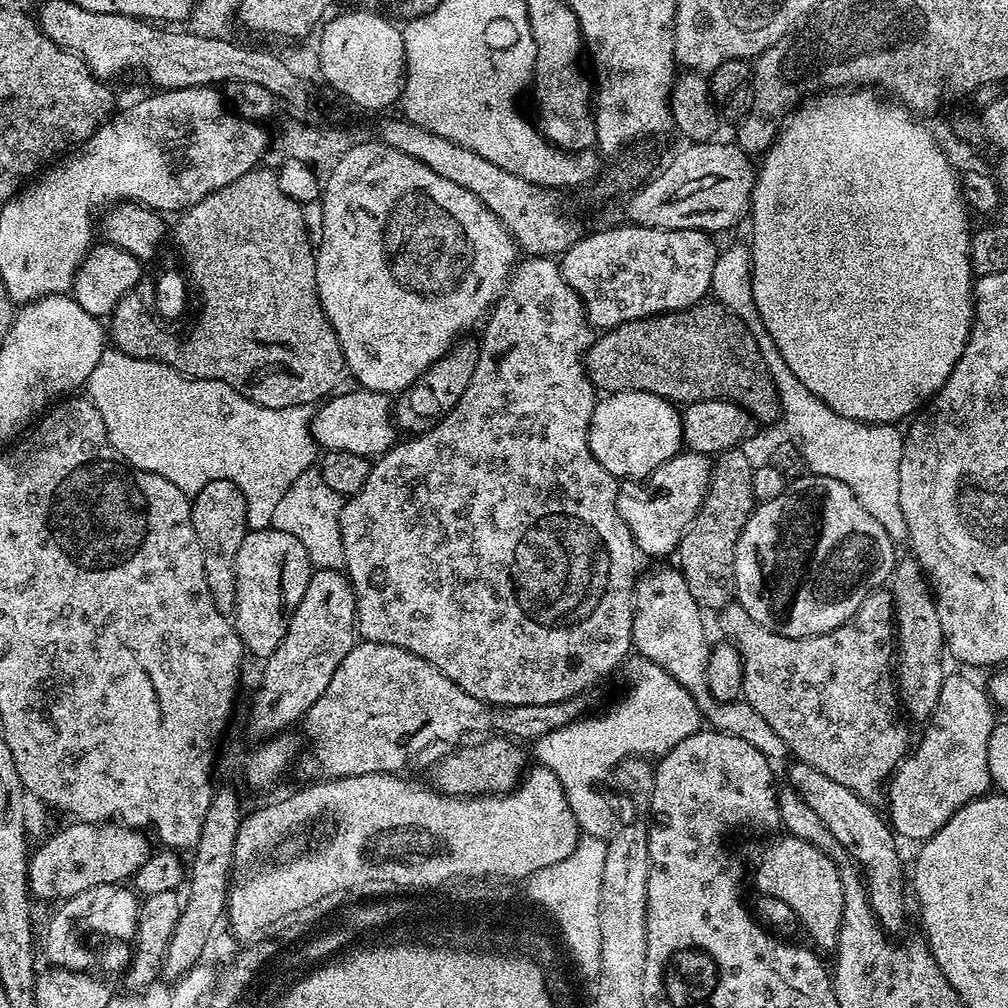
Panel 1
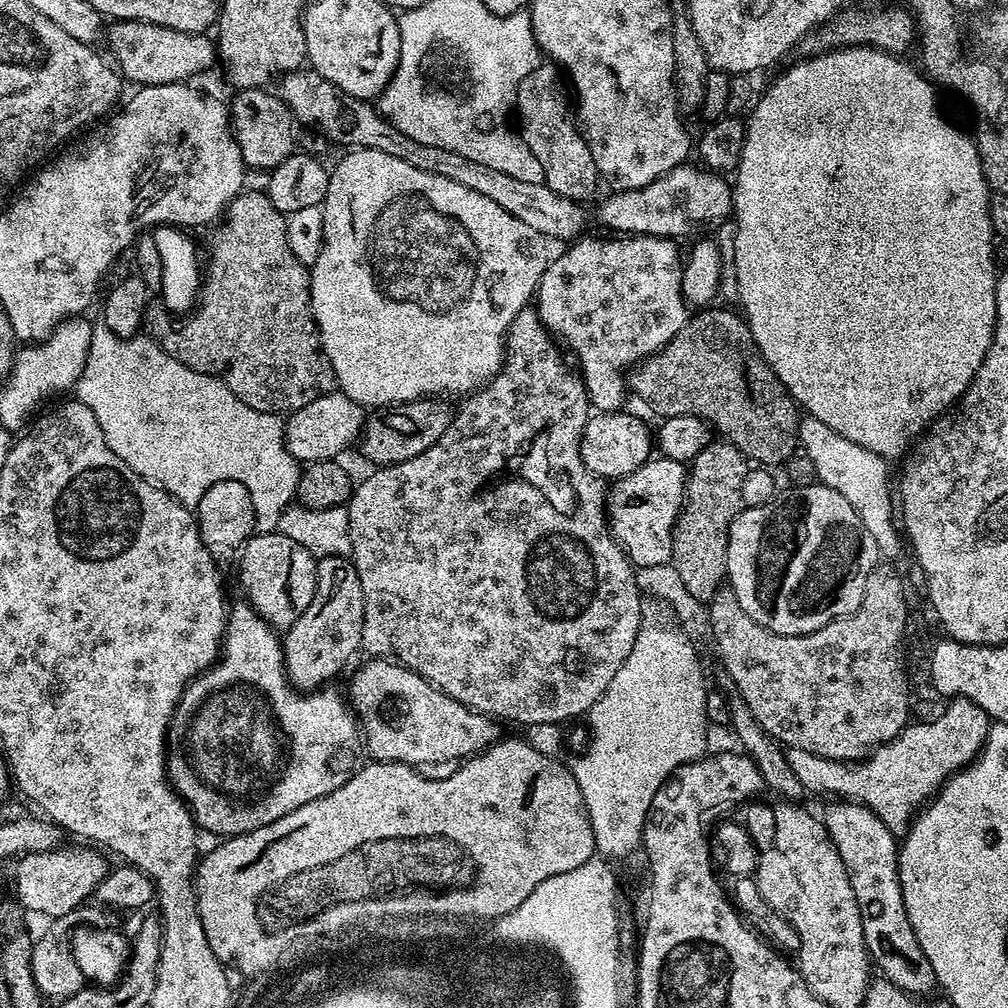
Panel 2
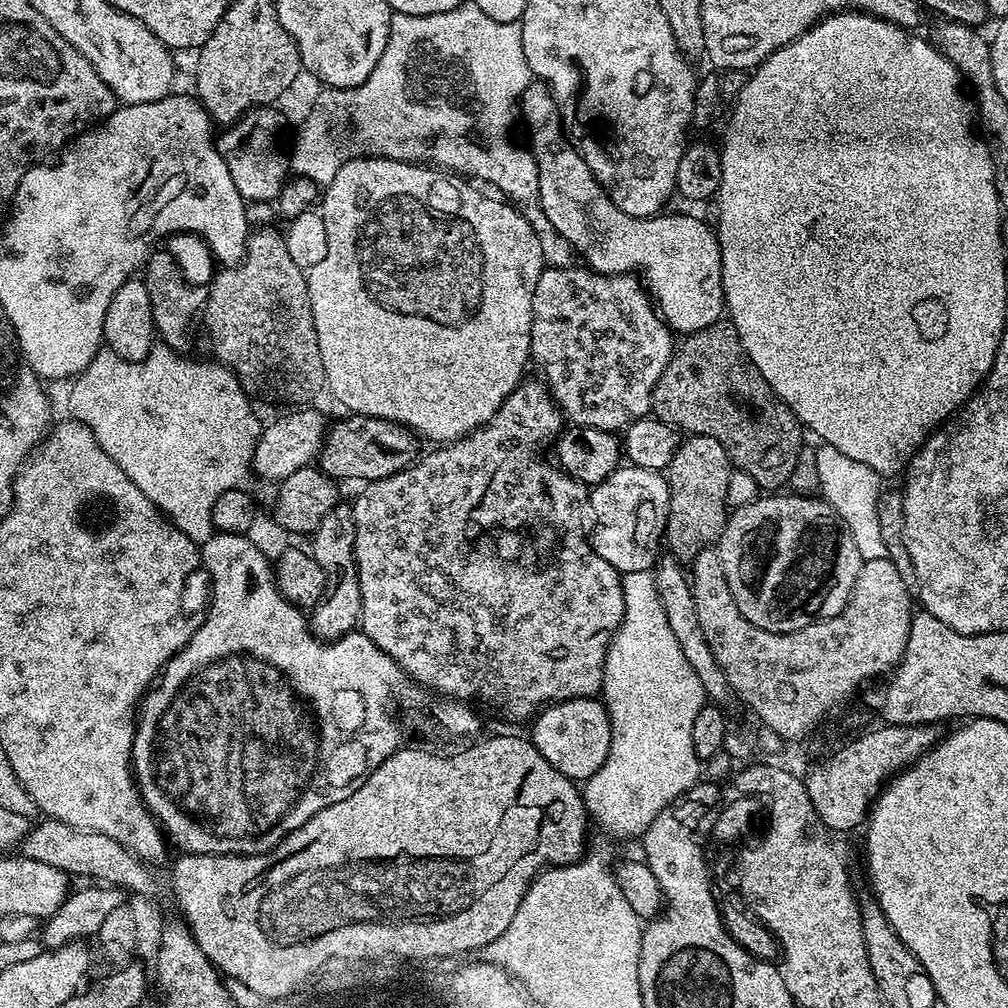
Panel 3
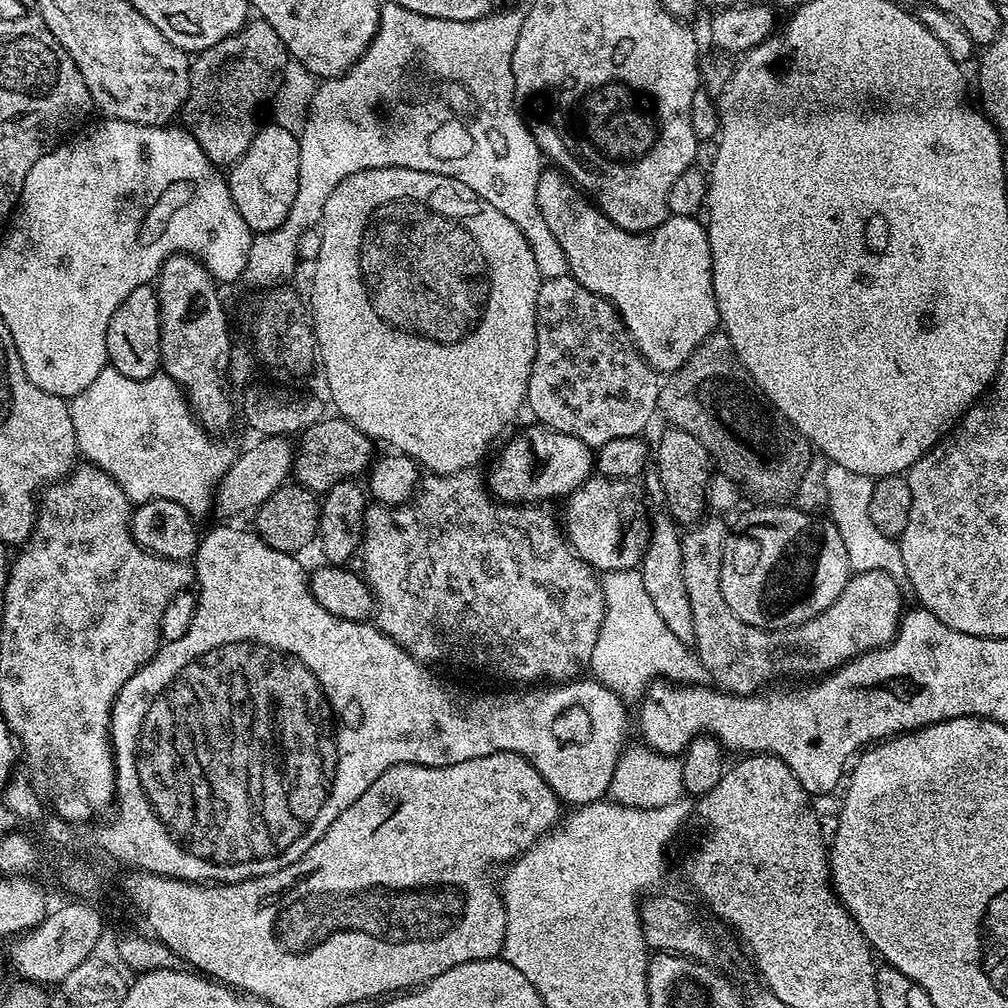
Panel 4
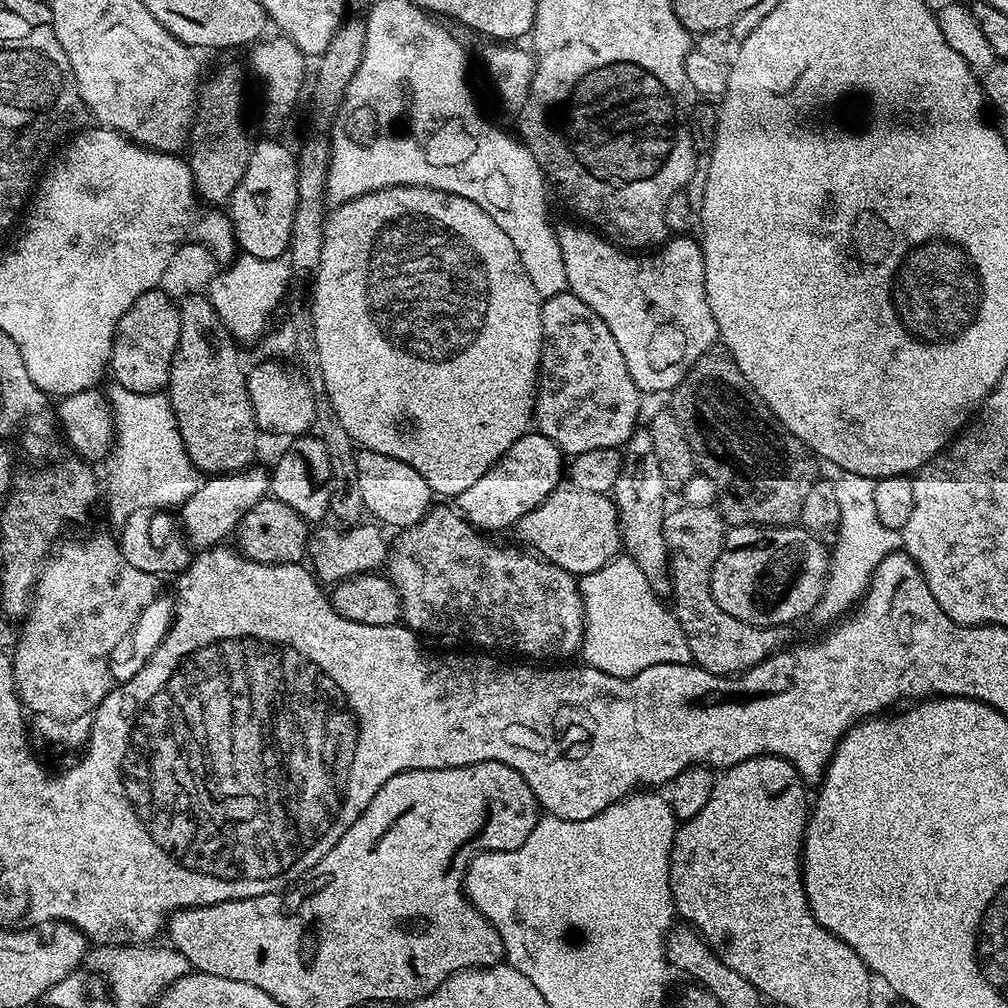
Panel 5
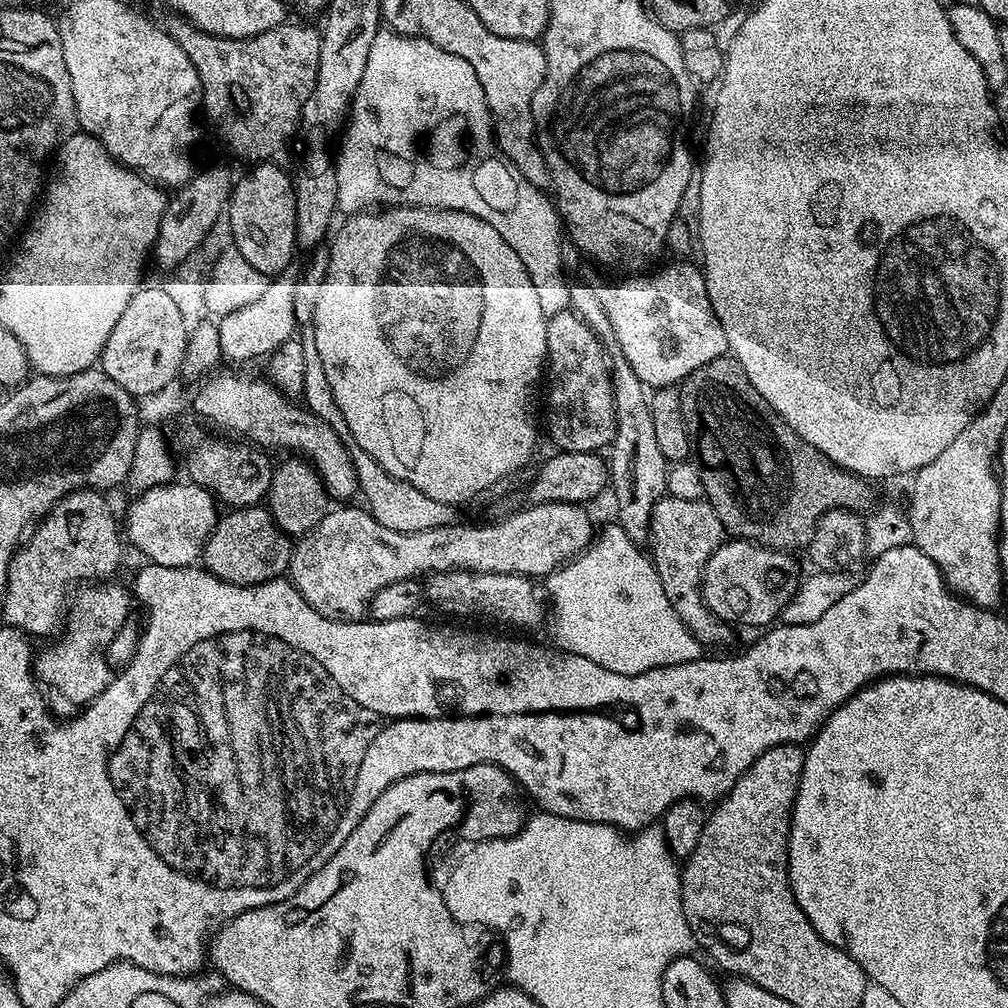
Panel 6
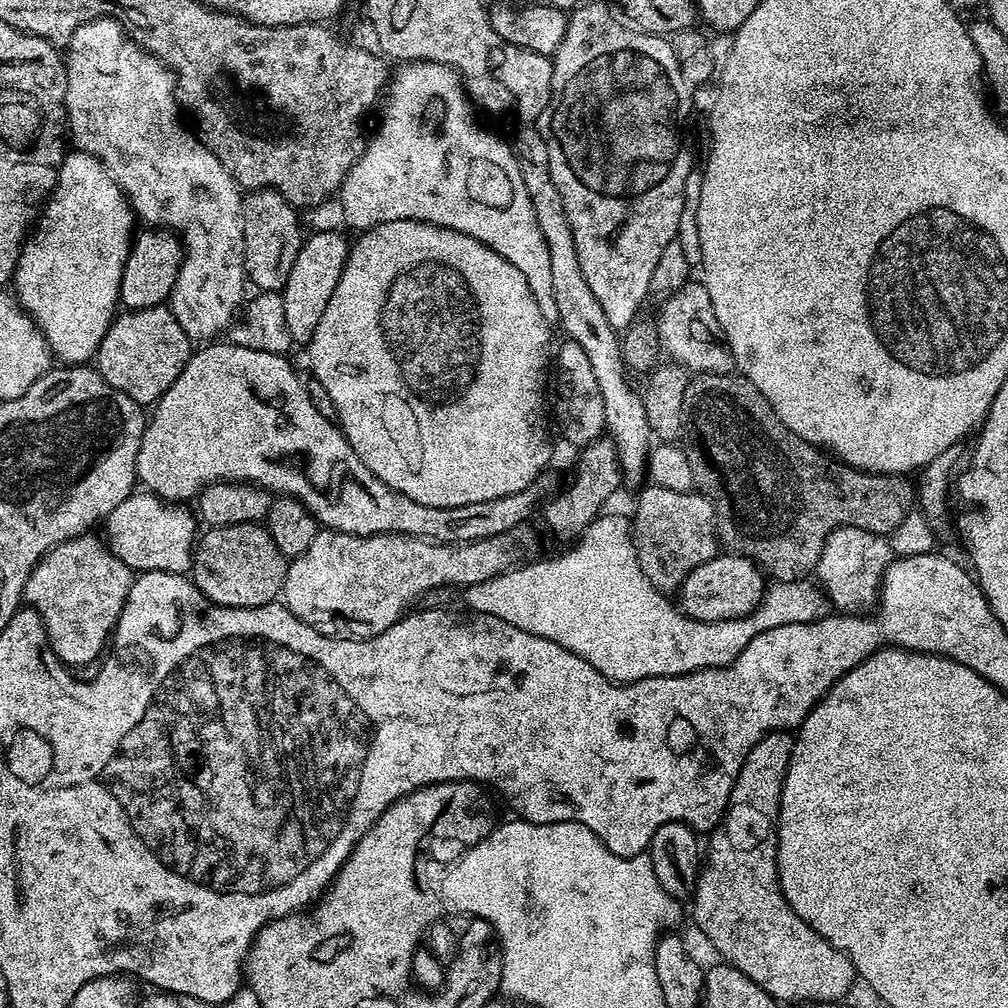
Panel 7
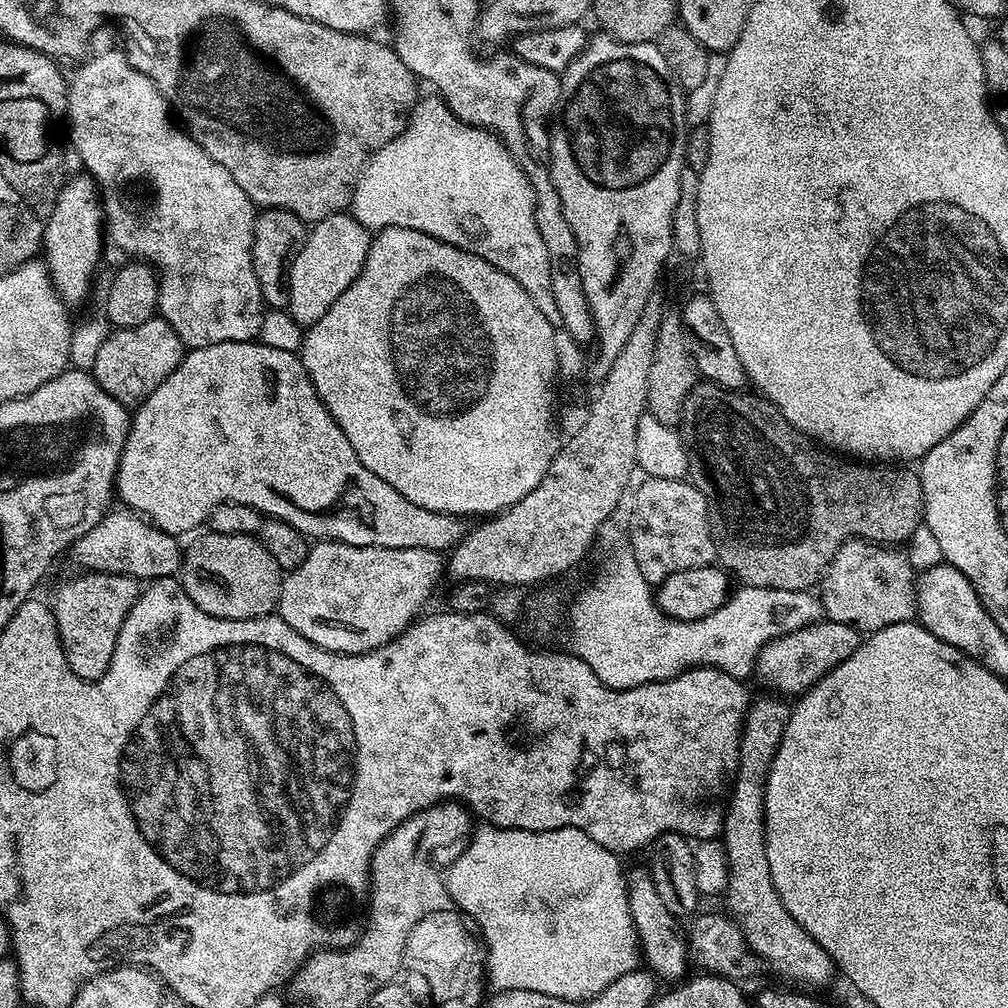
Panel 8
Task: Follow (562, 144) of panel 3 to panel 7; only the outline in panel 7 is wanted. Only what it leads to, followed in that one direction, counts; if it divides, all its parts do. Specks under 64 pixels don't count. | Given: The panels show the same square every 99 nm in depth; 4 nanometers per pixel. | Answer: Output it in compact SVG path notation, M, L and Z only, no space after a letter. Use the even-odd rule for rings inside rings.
M703 283L685 284L663 301L659 308L660 313L654 316L656 338L659 347L663 351L665 348L675 363L684 365L685 369L696 374L713 372L715 376L722 376L733 371L732 351L728 349L728 343L718 326L718 318L714 318L710 294L704 289Z

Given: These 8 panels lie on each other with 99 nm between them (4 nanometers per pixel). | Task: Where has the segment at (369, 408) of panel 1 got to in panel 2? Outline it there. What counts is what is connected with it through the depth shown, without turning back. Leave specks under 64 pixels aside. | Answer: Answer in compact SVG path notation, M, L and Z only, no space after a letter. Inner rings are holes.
M333 390L325 396L314 398L299 412L293 412L287 417L284 426L284 444L288 453L298 462L313 464L319 460L335 460L348 447L355 445L364 430L365 405L354 402L342 391Z

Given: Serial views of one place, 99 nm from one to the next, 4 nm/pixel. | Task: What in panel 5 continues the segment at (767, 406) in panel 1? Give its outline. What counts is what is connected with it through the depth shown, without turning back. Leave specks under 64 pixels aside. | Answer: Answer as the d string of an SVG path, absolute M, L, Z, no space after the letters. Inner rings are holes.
M709 354L701 358L698 362L694 362L694 366L684 375L680 385L672 389L670 399L672 399L670 411L675 416L676 421L680 423L680 428L684 431L684 436L688 440L690 450L696 456L697 469L699 469L703 476L713 480L717 489L720 491L718 507L720 509L720 517L724 519L725 525L758 524L761 526L792 526L799 521L802 514L802 502L806 502L806 494L810 494L810 488L816 484L818 479L818 473L816 473L816 464L818 465L817 457L798 437L790 434L790 430L786 430L786 426L782 426L778 422L778 418L768 409L766 402L762 402L762 398L752 389L750 382L746 382L742 370L738 370L738 366L732 361L731 356L727 354L721 354L721 356Z

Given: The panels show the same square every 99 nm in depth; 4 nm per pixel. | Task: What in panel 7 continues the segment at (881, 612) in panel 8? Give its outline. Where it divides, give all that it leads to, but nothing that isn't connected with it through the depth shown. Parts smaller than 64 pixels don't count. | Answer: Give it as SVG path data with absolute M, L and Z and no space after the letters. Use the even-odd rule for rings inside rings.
M842 526L826 538L814 576L833 609L844 614L864 614L879 597L884 571L893 559L891 543L885 537L858 526Z

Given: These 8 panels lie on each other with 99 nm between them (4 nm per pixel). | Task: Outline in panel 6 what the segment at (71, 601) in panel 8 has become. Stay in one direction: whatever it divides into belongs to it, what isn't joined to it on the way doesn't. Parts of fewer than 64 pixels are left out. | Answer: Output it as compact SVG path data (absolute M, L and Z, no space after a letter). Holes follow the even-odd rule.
M100 490L72 492L62 497L31 529L30 535L12 556L8 584L2 589L3 623L7 627L16 628L32 638L55 637L66 620L68 591L79 580L104 582L115 577L112 575L120 568L122 528L104 496L107 495Z

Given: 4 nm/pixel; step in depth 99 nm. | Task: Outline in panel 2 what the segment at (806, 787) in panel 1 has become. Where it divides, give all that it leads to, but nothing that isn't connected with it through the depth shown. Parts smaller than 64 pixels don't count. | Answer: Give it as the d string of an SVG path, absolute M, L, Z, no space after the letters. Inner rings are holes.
M837 799L829 803L825 812L822 812L824 828L828 832L829 838L834 842L838 850L838 858L842 858L842 866L846 866L850 887L854 890L854 898L858 902L858 910L862 914L862 934L864 935L864 945L868 947L868 954L873 965L880 967L879 975L888 980L894 986L898 986L904 992L910 992L913 996L923 997L931 988L937 987L936 975L926 958L922 954L922 946L918 946L918 938L910 926L910 918L906 914L904 899L902 898L902 886L900 885L900 875L898 874L898 837L896 837L864 804L857 804L850 800Z

